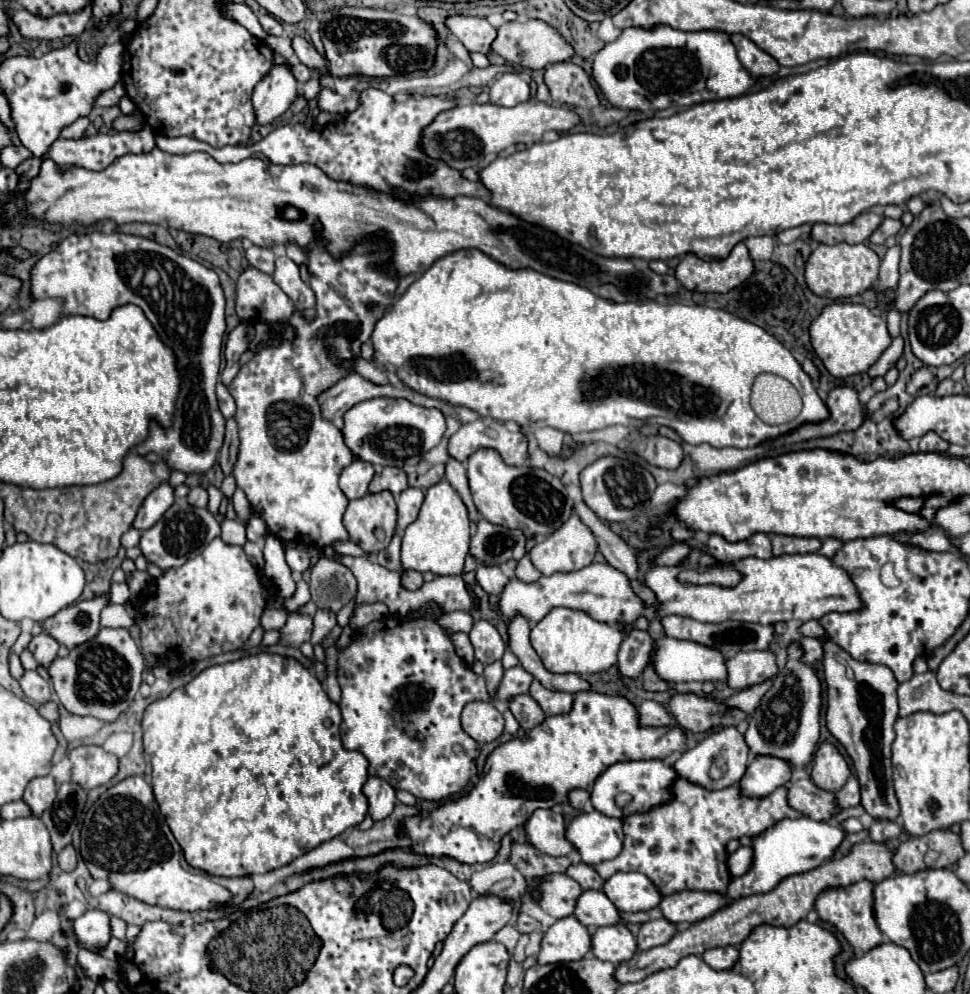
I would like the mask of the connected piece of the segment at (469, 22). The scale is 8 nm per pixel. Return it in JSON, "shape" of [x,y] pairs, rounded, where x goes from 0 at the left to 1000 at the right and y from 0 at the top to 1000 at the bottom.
{"shape":[[[467,16],[461,20],[461,28],[477,42],[484,52],[508,52],[506,44],[512,38],[512,30],[500,18]]]}

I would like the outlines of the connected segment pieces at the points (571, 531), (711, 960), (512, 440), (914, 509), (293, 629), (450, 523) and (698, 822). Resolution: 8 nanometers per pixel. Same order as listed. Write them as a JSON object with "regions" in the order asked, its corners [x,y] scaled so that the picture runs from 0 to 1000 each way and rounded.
{"regions":[[[[591,517],[574,535],[554,545],[545,557],[547,565],[560,579],[570,575],[591,575],[609,567],[615,555],[615,543],[607,529]]],[[[760,952],[733,954],[733,956],[727,956],[723,964],[725,964],[733,974],[737,974],[737,976],[749,976],[749,974],[754,974],[754,972],[760,968],[762,956],[760,956]]],[[[492,423],[492,425],[486,425],[486,427],[477,427],[461,445],[461,455],[471,465],[479,465],[488,455],[492,455],[492,451],[512,453],[516,457],[516,461],[521,463],[521,467],[525,467],[525,469],[535,469],[535,467],[543,465],[543,441],[537,435],[525,435],[514,425],[500,427],[498,423]]],[[[945,499],[945,501],[927,501],[921,505],[923,511],[927,513],[933,513],[937,517],[945,517],[949,515],[949,511],[954,509],[954,499]]],[[[302,616],[296,622],[296,628],[290,632],[290,648],[308,650],[321,642],[323,636],[323,622],[316,618]]],[[[455,483],[453,487],[444,489],[438,497],[438,505],[434,515],[426,527],[418,533],[415,549],[413,549],[413,565],[418,573],[430,575],[446,575],[455,577],[475,577],[477,565],[484,557],[484,541],[486,541],[486,525],[481,521],[481,509],[477,507],[471,493],[461,485]]],[[[698,783],[694,789],[694,799],[696,805],[686,811],[642,823],[642,855],[632,865],[611,871],[620,883],[626,885],[636,877],[661,877],[669,881],[686,901],[702,895],[745,899],[754,885],[747,857],[752,845],[764,841],[776,843],[807,823],[826,823],[826,817],[811,809],[807,791],[793,801],[772,803],[766,799],[764,791],[733,797],[706,783]]]]}

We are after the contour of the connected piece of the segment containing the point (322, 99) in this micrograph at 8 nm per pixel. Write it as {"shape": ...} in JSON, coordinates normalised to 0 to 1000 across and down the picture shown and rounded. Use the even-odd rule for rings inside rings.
{"shape":[[[331,89],[331,93],[329,93],[329,109],[337,111],[337,113],[360,115],[360,113],[364,113],[364,109],[368,109],[368,105],[370,105],[370,95],[352,97],[339,89]]]}

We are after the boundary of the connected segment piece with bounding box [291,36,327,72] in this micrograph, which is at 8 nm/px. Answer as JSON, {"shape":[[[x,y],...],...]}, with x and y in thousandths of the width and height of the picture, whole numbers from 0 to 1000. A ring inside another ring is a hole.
{"shape":[[[304,36],[304,38],[300,38],[300,42],[302,42],[302,50],[304,50],[306,58],[308,58],[314,66],[319,66],[319,68],[329,68],[329,70],[337,72],[337,62],[327,54],[327,50],[323,48],[321,42],[316,42],[312,36]]]}

